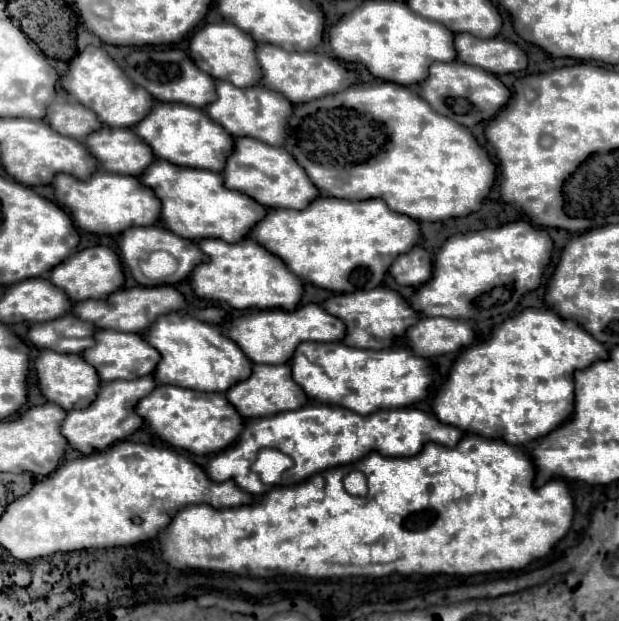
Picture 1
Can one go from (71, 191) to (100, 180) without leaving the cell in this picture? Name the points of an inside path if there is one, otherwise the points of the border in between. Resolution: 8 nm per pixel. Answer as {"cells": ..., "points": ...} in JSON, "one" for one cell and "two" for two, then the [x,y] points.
{"cells":"one","points":[[76,185],[84,190]]}

